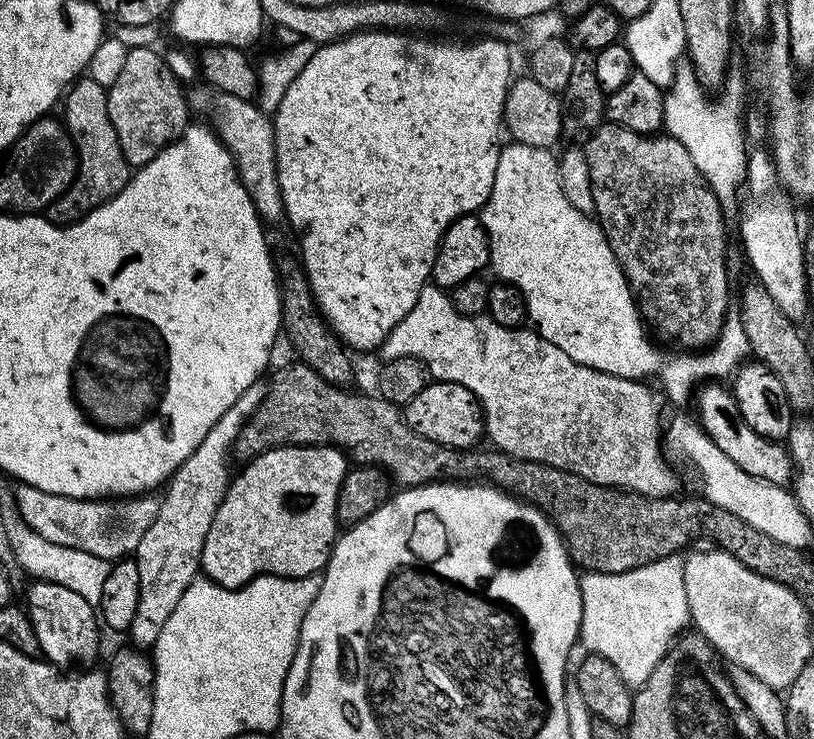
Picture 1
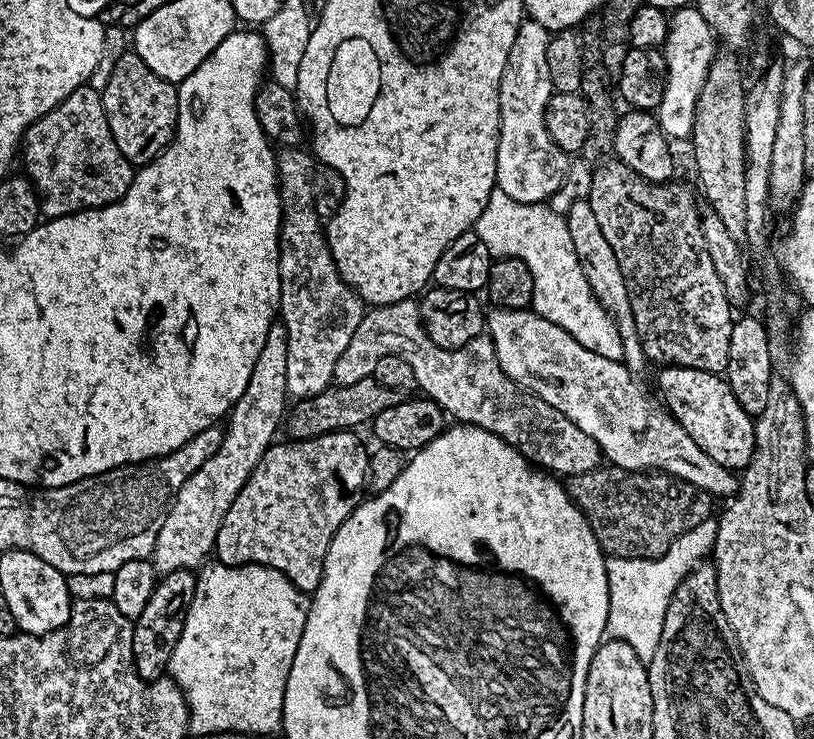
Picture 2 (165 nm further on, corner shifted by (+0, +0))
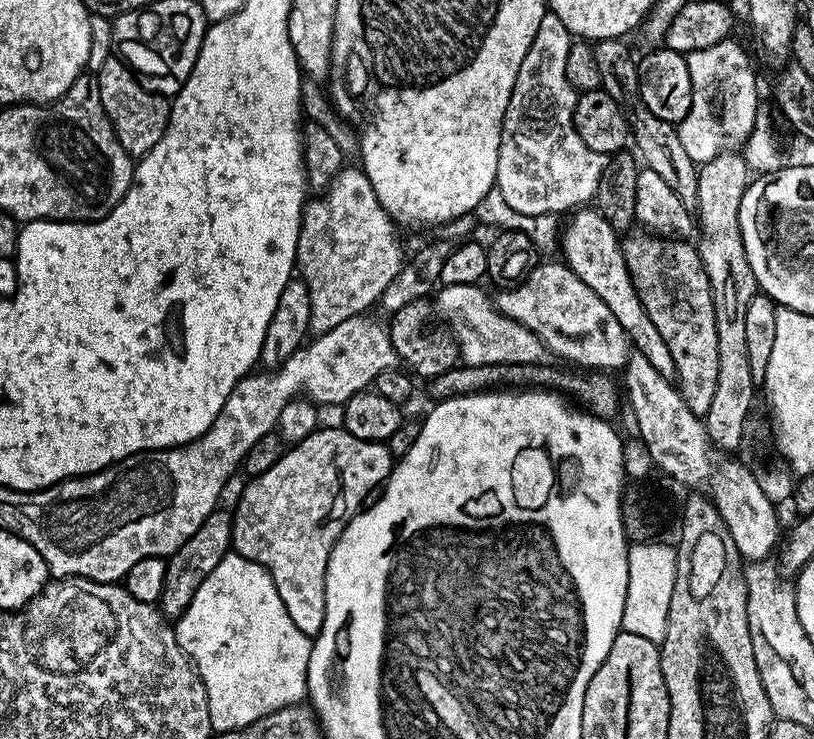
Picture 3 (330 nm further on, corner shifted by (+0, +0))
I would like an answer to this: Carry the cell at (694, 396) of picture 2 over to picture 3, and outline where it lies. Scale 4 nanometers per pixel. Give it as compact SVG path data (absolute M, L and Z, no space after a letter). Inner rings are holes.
M588 206L573 211L568 218L559 241L559 251L564 252L563 263L574 270L574 274L578 274L578 278L582 278L582 282L586 282L586 286L590 286L590 290L594 290L594 294L598 294L598 298L606 302L606 306L610 306L610 314L618 318L622 330L628 334L631 347L644 356L646 362L650 362L650 366L658 370L658 374L675 377L674 358L670 358L670 350L666 347L666 342L662 342L662 334L658 334L658 329L650 322L634 290L634 282L626 270L618 233L610 226L610 222L606 222L606 218L602 218L600 212Z

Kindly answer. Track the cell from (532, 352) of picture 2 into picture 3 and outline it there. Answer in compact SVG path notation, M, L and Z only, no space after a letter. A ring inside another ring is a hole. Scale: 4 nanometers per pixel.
M445 284L434 296L434 311L456 340L460 360L474 366L541 363L546 356L544 343L529 328L499 312L493 297L482 289L480 284Z

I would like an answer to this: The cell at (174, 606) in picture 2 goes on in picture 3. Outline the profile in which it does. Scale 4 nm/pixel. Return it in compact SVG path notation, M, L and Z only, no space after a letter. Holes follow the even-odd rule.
M217 510L210 513L202 522L202 526L198 526L198 530L194 530L194 534L190 534L190 538L186 538L186 542L182 542L182 546L178 546L178 550L167 557L166 582L162 586L162 594L158 601L160 611L169 618L179 618L186 610L186 606L194 602L198 586L202 586L210 570L214 570L214 566L222 562L222 558L231 547L232 512Z

